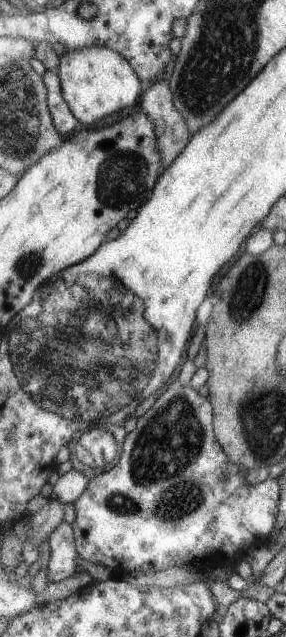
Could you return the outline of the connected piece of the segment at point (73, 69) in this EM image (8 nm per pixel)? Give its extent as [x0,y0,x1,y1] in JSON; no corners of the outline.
[58,45,146,128]

